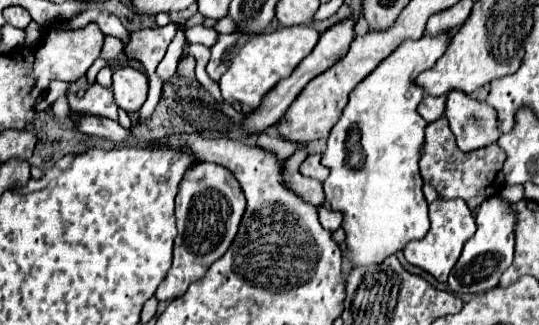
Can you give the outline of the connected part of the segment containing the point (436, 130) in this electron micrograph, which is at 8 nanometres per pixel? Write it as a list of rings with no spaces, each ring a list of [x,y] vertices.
[[[440,117],[438,121],[426,127],[424,153],[420,157],[420,175],[424,177],[424,183],[434,185],[440,197],[444,199],[458,197],[458,199],[464,199],[470,209],[476,209],[484,199],[500,191],[492,187],[500,185],[504,161],[506,161],[506,153],[498,145],[490,145],[490,149],[478,149],[472,153],[460,153],[460,149],[456,149],[452,131],[448,129],[446,117]]]

